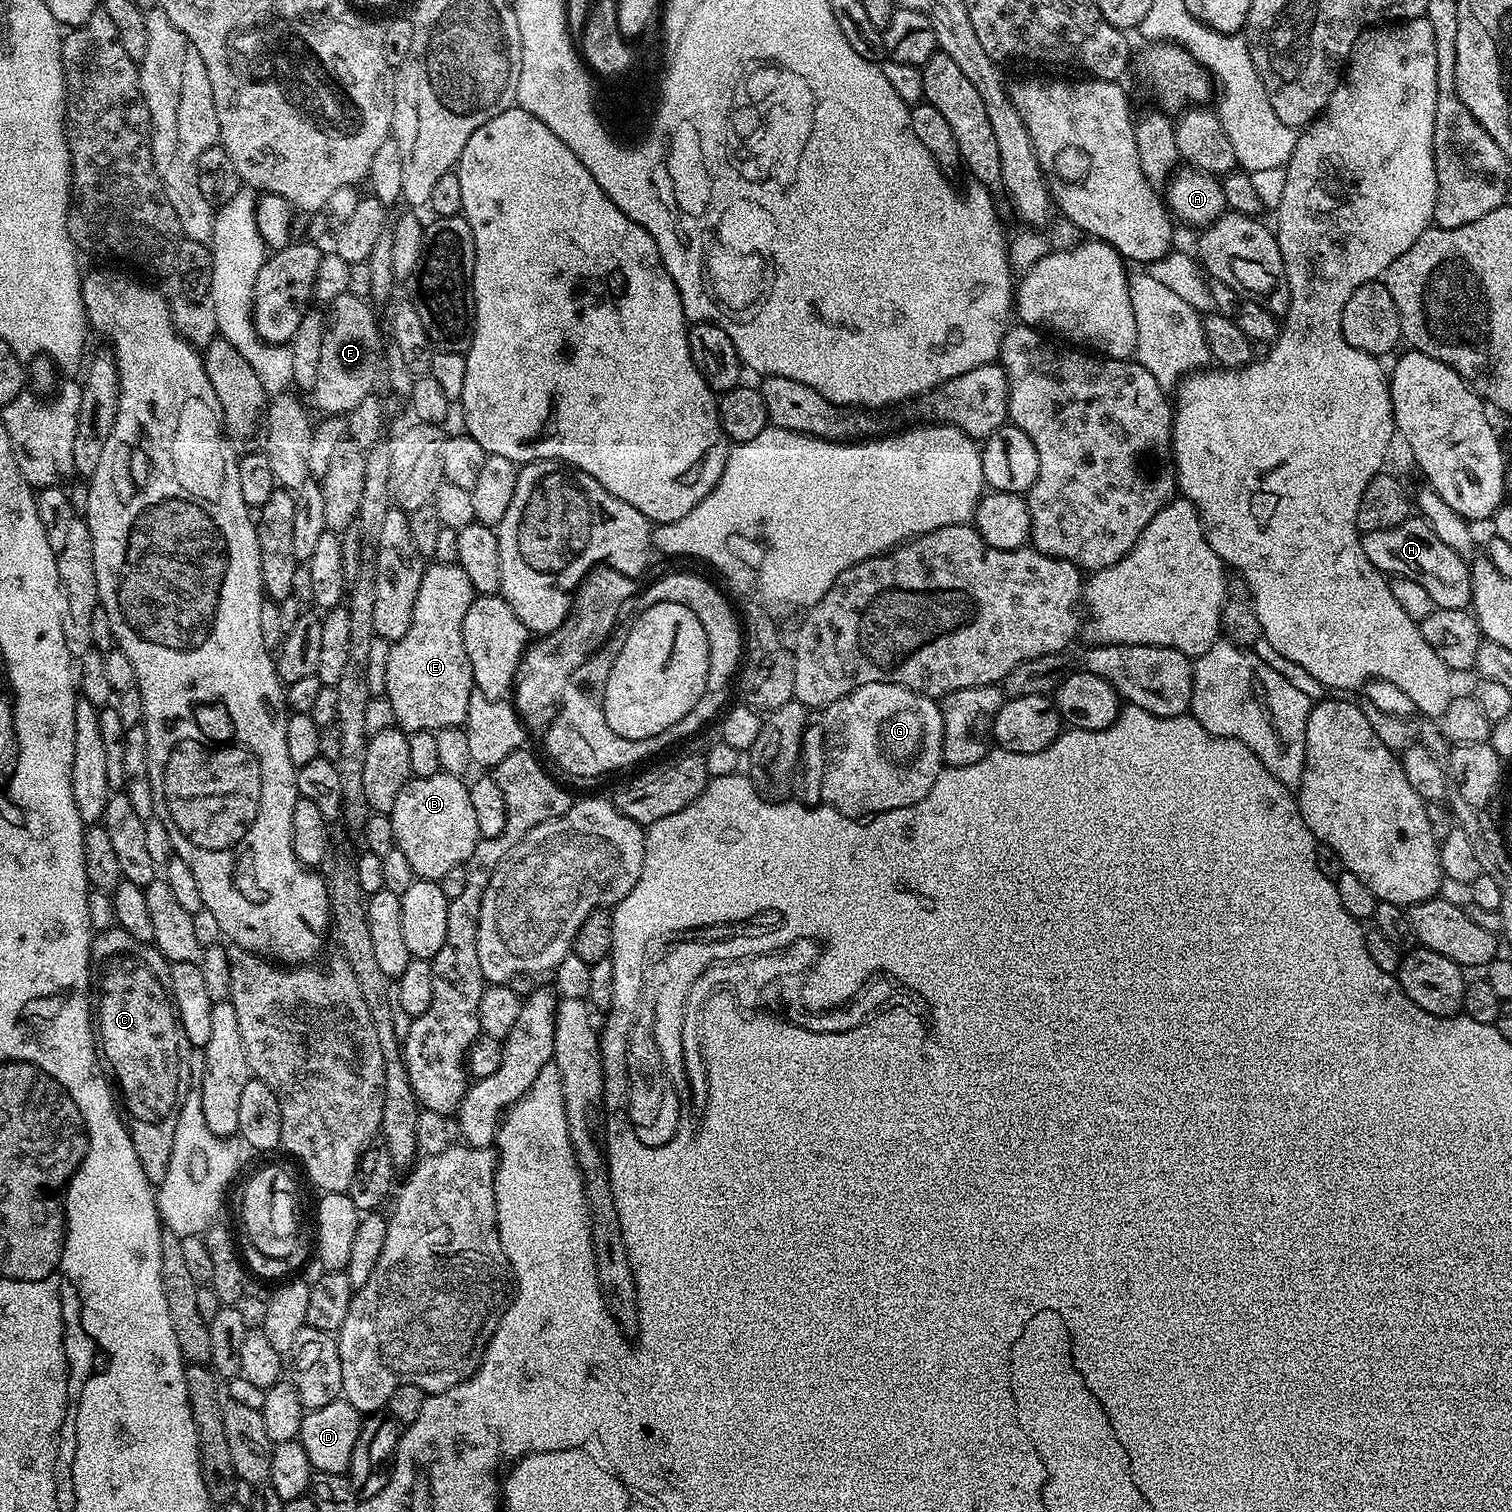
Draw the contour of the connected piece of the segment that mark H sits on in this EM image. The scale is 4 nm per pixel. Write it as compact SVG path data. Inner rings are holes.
M1409 518L1396 528L1363 533L1362 550L1379 572L1389 577L1415 578L1438 608L1468 608L1472 602L1470 564L1461 553L1437 541L1434 530L1422 518Z

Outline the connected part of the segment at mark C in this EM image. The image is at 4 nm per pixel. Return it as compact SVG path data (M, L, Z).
M119 926L99 933L92 941L92 955L98 958L98 972L100 968L100 1024L98 1020L98 1044L102 1049L103 1059L106 1061L110 1072L110 1067L112 1067L113 1073L111 1072L111 1075L114 1077L114 1088L116 1091L114 1099L124 1125L128 1127L130 1142L134 1142L134 1154L138 1154L138 1162L142 1162L142 1174L146 1174L146 1178L154 1186L159 1186L162 1178L166 1178L167 1168L170 1167L170 1150L174 1150L174 1126L178 1126L178 1114L180 1113L180 1101L182 1099L182 1052L180 1056L180 1044L182 1045L182 1033L178 1027L174 1005L170 999L170 992L166 987L165 981L161 977L161 981L156 977L155 970L139 956L139 952L142 952L140 943L134 938L130 938L130 934L126 934L126 930L122 930Z

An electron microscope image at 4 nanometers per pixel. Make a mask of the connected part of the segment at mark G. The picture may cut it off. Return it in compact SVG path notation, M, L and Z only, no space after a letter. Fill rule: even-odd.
M870 682L866 686L858 686L850 694L846 694L840 700L827 705L823 709L824 732L828 735L828 741L824 744L824 773L820 776L820 796L827 807L841 812L843 816L853 818L868 818L873 814L898 810L899 808L909 808L922 798L930 794L938 774L945 767L944 755L942 754L942 714L940 705L933 697L924 696L921 692L916 692L913 688L907 688L901 684L887 684L886 682Z

